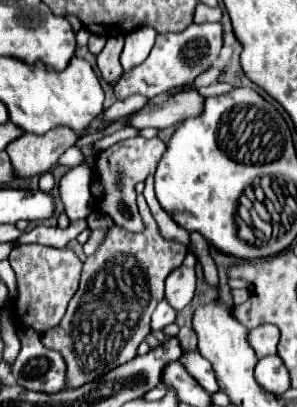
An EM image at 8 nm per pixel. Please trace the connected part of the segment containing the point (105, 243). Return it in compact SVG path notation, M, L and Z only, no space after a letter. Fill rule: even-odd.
M140 196L140 216L144 222L144 230L138 234L132 234L120 226L112 226L106 232L98 250L92 256L88 256L84 262L80 288L74 294L74 298L70 300L64 320L56 328L50 328L40 336L40 342L46 348L62 352L62 356L66 360L68 382L70 382L66 388L78 388L78 386L84 386L96 378L102 378L104 374L108 374L108 370L122 366L124 362L130 362L136 356L140 342L150 334L150 316L152 316L154 308L158 306L158 302L164 298L166 276L172 270L180 268L186 254L188 254L186 246L182 246L178 242L164 240L158 234L156 220L152 218L144 196Z

